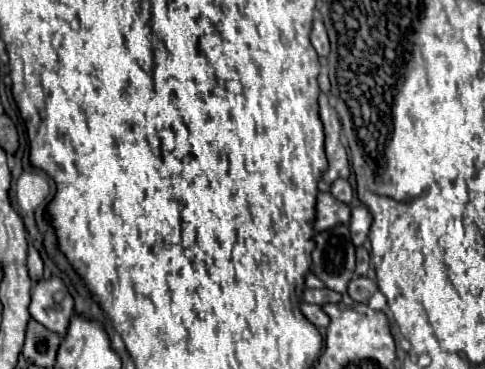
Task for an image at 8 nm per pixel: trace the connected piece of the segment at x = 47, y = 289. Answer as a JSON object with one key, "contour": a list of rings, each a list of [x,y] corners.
{"contour":[[[58,277],[34,283],[28,311],[30,317],[40,321],[46,329],[64,337],[72,317],[72,307],[72,297]]]}

